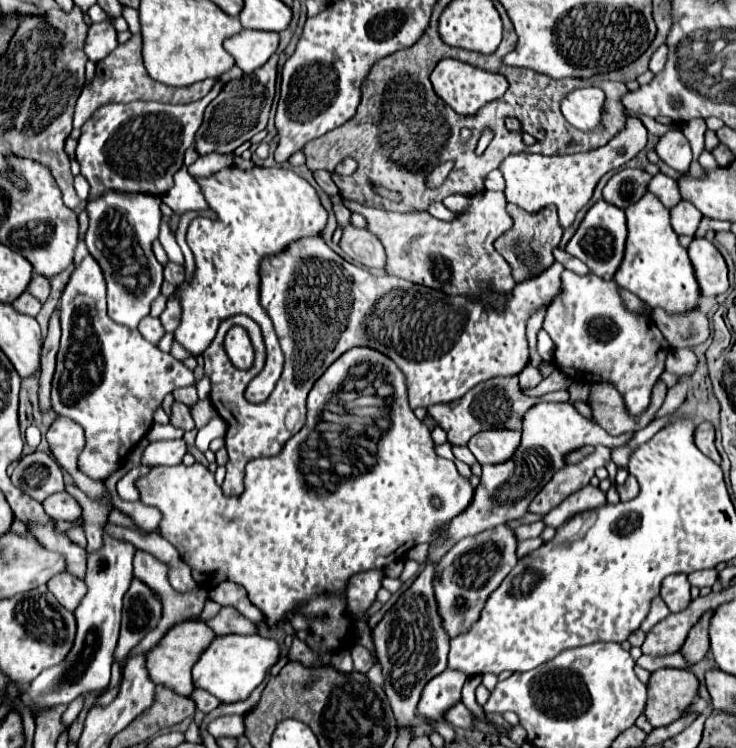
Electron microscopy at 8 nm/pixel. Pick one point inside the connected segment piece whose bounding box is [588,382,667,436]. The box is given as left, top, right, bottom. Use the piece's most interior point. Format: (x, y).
(607, 407)

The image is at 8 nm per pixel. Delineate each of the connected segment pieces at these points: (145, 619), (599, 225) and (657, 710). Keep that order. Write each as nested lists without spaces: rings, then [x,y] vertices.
[[[139,578],[131,580],[131,586],[123,598],[121,634],[115,648],[115,662],[121,664],[125,656],[151,632],[163,614],[163,604],[155,590],[151,590]]]
[[[599,200],[585,214],[585,220],[577,228],[575,236],[569,240],[569,244],[567,244],[565,250],[571,252],[571,256],[575,256],[581,262],[585,262],[589,266],[589,270],[593,274],[597,274],[599,278],[613,280],[615,272],[619,270],[619,266],[623,262],[625,240],[627,240],[627,220],[625,220],[625,212],[621,208],[605,202],[605,200]]]
[[[661,668],[647,682],[645,714],[653,728],[679,720],[697,698],[699,680],[691,670]]]

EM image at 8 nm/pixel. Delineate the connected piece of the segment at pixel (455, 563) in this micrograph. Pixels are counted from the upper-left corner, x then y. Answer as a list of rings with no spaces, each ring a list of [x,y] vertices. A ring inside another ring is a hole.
[[[495,526],[487,532],[467,536],[459,540],[449,554],[439,562],[439,570],[435,574],[435,596],[439,596],[439,610],[443,614],[443,624],[449,630],[449,636],[467,630],[489,598],[489,594],[503,582],[503,578],[517,564],[517,538],[509,526]]]

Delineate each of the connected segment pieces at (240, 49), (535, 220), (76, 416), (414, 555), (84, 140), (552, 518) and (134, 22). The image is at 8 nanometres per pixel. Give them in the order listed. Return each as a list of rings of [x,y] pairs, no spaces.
[[[241,30],[239,34],[225,40],[225,50],[235,58],[237,66],[251,74],[261,68],[277,50],[279,34],[259,32],[259,30]]]
[[[507,204],[507,212],[511,214],[515,224],[507,234],[497,238],[495,250],[507,260],[507,264],[511,266],[511,274],[513,274],[515,282],[519,284],[519,282],[525,282],[529,278],[539,276],[543,270],[547,270],[555,262],[553,248],[557,248],[557,244],[561,242],[563,228],[559,226],[559,218],[557,218],[555,206],[545,206],[537,214],[527,214],[519,206]]]
[[[85,256],[85,258],[81,260],[81,264],[73,270],[71,280],[67,282],[67,286],[65,286],[65,290],[63,290],[63,296],[61,296],[59,316],[61,316],[63,336],[61,336],[61,348],[59,348],[59,354],[57,354],[57,370],[55,370],[55,378],[53,378],[53,390],[51,390],[51,406],[53,406],[53,410],[55,410],[59,416],[65,416],[65,418],[75,420],[75,422],[81,424],[83,430],[85,430],[85,440],[87,440],[87,444],[85,444],[83,452],[79,454],[79,470],[81,470],[83,474],[95,478],[95,480],[105,480],[105,478],[109,478],[109,476],[119,468],[119,464],[123,464],[123,462],[127,460],[131,448],[137,446],[137,444],[141,442],[141,438],[147,434],[147,430],[153,426],[153,414],[155,414],[155,410],[161,406],[163,398],[165,398],[171,390],[181,388],[181,386],[195,386],[195,376],[193,376],[193,372],[191,372],[183,362],[175,360],[175,358],[173,358],[171,354],[167,354],[167,352],[161,352],[157,346],[151,346],[151,342],[147,342],[141,334],[135,336],[135,330],[129,332],[129,328],[119,326],[119,324],[115,324],[115,322],[109,320],[107,310],[105,310],[105,294],[107,294],[107,286],[105,286],[105,278],[103,278],[103,270],[101,270],[99,262],[97,262],[93,256]]]
[[[426,543],[415,546],[407,553],[407,558],[417,562],[428,562],[428,547]]]
[[[217,80],[207,96],[183,106],[139,100],[99,108],[83,124],[75,150],[81,174],[91,184],[91,196],[103,194],[105,190],[129,190],[155,196],[167,194],[173,188],[173,174],[183,166],[185,150],[193,146],[205,106],[221,92],[221,88],[223,82]]]
[[[585,486],[585,490],[579,490],[571,496],[567,496],[555,510],[551,510],[543,520],[547,522],[547,526],[553,526],[553,528],[559,528],[563,524],[567,524],[571,518],[587,512],[587,510],[595,510],[599,506],[603,506],[607,500],[605,500],[605,494],[599,490],[599,488],[593,488],[593,486]]]
[[[123,6],[122,16],[126,20],[132,34],[140,33],[141,26],[139,22],[139,12],[137,9]]]

